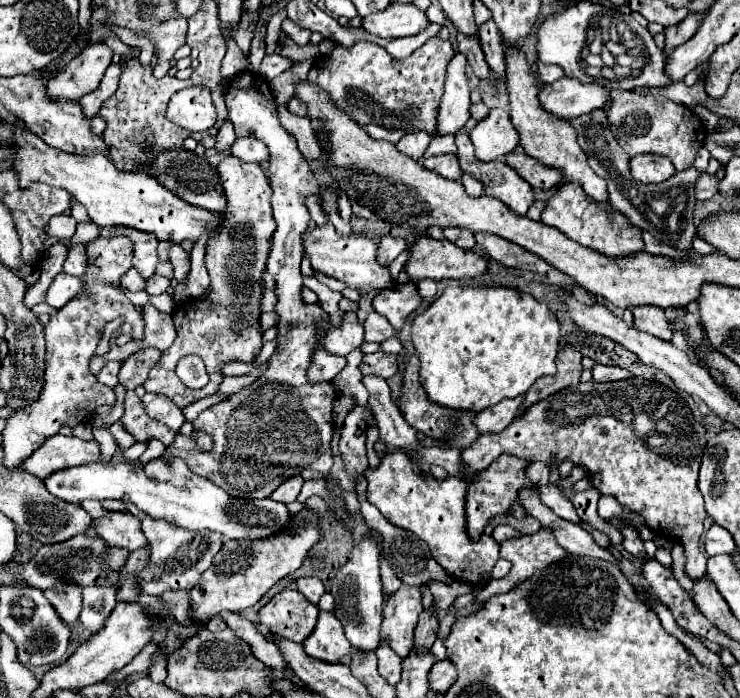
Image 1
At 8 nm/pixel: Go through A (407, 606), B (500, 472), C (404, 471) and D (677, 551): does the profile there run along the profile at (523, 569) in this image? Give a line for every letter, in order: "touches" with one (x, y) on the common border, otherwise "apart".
A: apart
B: touches (531, 533)
C: touches (499, 550)
D: apart

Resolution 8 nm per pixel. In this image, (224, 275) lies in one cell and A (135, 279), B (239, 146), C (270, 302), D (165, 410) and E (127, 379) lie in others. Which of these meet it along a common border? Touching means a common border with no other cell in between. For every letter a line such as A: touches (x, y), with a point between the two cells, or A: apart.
A: apart
B: touches (243, 160)
C: touches (259, 301)
D: touches (166, 396)
E: touches (152, 367)

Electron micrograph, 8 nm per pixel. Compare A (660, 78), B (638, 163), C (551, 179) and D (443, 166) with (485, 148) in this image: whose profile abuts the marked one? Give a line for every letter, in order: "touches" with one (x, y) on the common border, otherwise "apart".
A: apart
B: apart
C: touches (511, 151)
D: apart

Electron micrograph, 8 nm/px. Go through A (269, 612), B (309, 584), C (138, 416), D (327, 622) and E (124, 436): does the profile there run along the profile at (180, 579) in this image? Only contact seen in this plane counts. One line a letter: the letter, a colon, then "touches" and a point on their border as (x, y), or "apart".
A: apart
B: apart
C: apart
D: apart
E: apart

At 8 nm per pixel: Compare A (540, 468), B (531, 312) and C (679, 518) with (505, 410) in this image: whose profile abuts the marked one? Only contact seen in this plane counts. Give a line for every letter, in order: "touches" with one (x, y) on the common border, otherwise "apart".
A: apart
B: touches (500, 401)
C: touches (503, 430)

